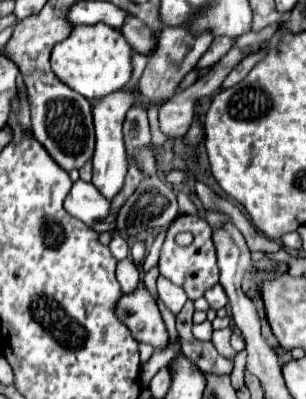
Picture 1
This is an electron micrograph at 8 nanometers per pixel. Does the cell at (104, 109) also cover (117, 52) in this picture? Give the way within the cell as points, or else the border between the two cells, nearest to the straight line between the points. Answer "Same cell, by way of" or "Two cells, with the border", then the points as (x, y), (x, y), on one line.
Two cells, with the border (94, 101), (115, 94), (116, 91), (121, 91), (127, 86), (132, 78), (132, 57), (135, 53)

